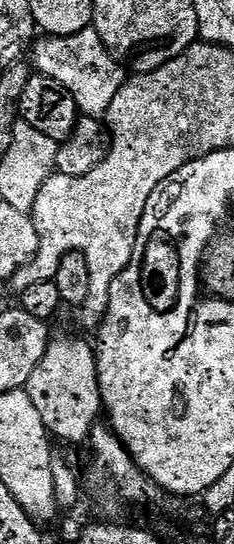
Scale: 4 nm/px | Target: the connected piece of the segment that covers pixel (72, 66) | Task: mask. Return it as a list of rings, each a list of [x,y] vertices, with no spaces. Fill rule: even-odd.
[[[91,27],[76,35],[67,37],[46,35],[41,39],[43,41],[39,40],[32,49],[33,68],[48,75],[48,79],[56,79],[56,83],[64,83],[64,87],[68,87],[68,91],[72,91],[74,97],[79,99],[90,97],[89,116],[105,118],[108,107],[112,107],[112,99],[116,99],[116,91],[120,91],[122,86],[124,69],[104,47],[98,32]]]

